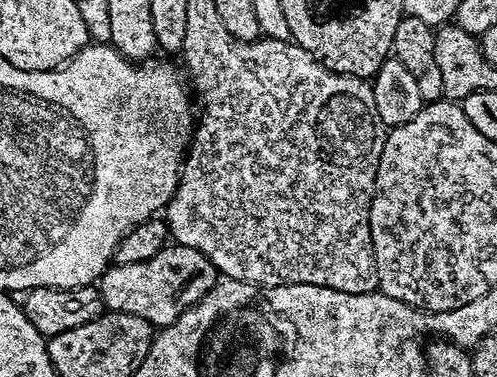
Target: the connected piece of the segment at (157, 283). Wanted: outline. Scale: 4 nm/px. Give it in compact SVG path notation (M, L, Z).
M167 245L147 261L135 261L135 265L118 263L106 267L99 280L99 299L110 311L143 317L154 328L160 329L171 325L183 312L207 297L218 278L217 266L203 257L203 253L190 247Z

